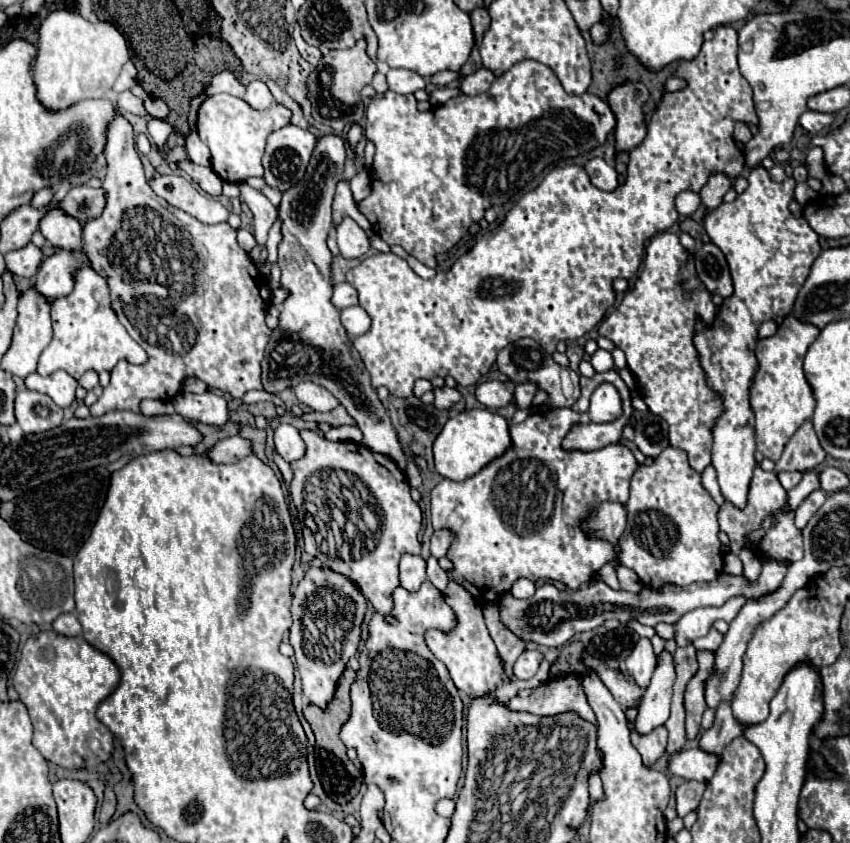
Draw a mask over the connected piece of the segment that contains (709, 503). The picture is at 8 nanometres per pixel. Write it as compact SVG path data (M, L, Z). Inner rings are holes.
M667 446L659 458L651 464L643 464L631 478L631 496L625 504L627 526L619 538L619 562L621 566L633 570L647 588L663 588L667 584L689 586L693 582L711 582L723 572L721 542L717 538L717 502L701 484L701 474L697 474L687 464L687 454L679 448Z

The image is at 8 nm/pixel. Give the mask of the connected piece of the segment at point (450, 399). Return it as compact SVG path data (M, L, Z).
M449 386L435 388L433 394L435 394L433 406L435 406L437 410L449 410L449 408L453 408L453 406L461 400L461 394L459 394L455 388L449 388Z

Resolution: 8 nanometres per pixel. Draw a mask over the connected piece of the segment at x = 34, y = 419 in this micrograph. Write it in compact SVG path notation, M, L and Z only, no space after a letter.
M23 390L15 398L15 418L25 434L43 432L61 424L63 408L55 406L47 394Z

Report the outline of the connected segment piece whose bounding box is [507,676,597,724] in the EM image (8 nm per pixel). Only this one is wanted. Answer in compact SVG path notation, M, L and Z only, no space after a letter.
M565 676L559 680L549 680L543 686L535 688L535 692L529 698L513 696L507 702L507 708L519 712L531 712L537 716L553 716L567 710L575 710L583 720L597 724L595 714L585 698L581 676Z

